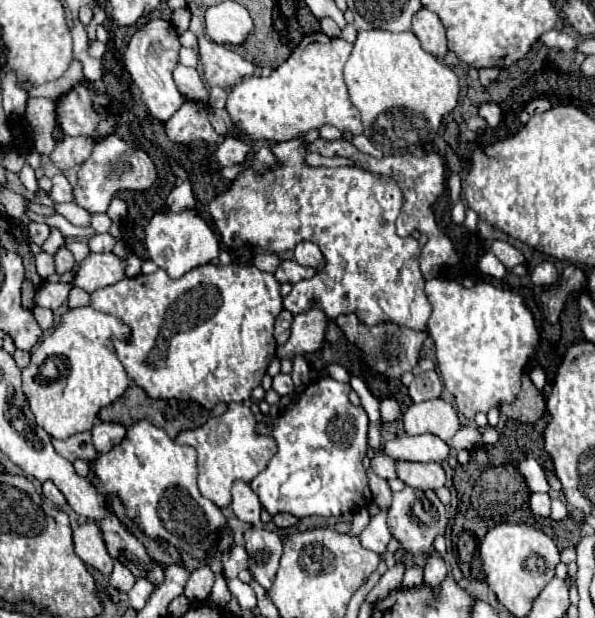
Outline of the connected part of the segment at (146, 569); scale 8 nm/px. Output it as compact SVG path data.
M114 514L104 518L100 528L110 556L124 564L134 574L134 578L148 578L154 586L164 580L164 568L148 556L144 544L134 534L130 534Z

